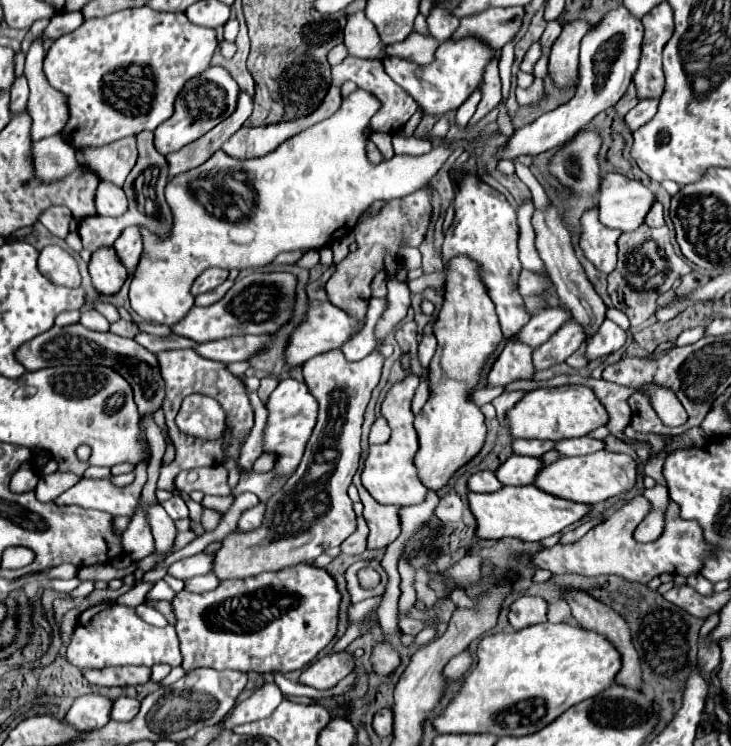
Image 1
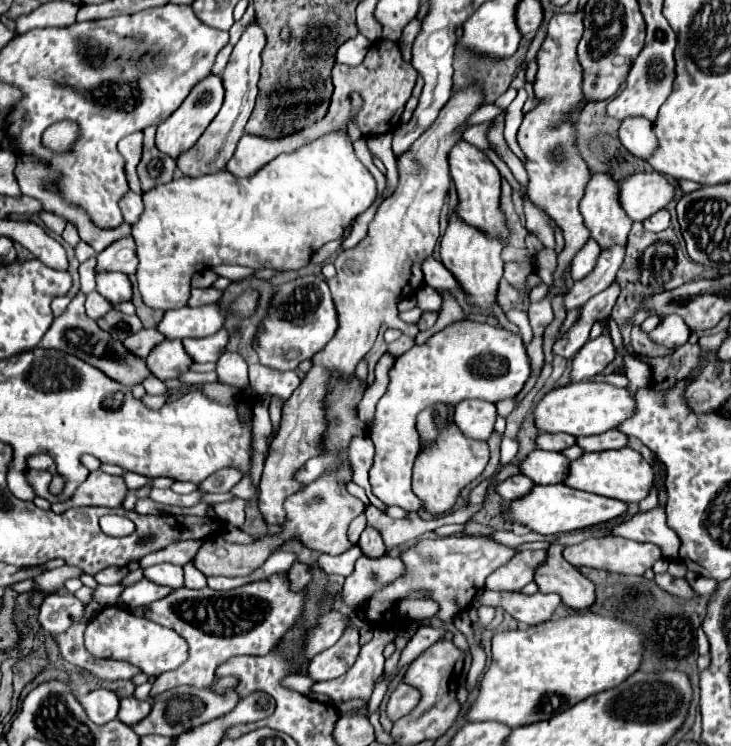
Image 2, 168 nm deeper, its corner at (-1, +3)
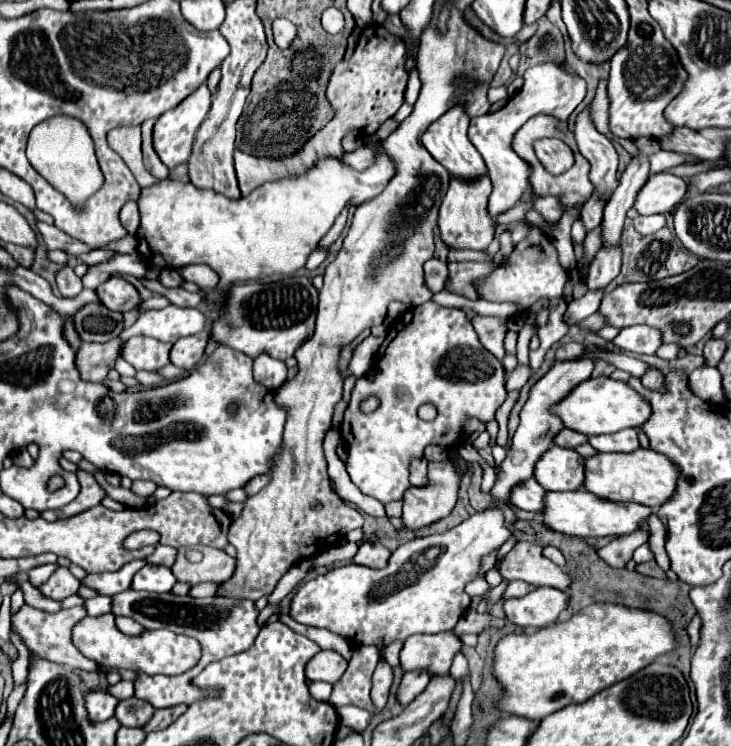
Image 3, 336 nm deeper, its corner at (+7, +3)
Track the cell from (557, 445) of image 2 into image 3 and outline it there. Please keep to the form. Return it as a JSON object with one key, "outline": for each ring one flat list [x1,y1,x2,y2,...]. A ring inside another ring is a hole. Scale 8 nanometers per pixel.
{"outline":[[564,428,558,436,556,436,556,444,564,446,564,448,576,448,580,444,586,444,588,436,582,436,580,432,572,432,570,428]]}

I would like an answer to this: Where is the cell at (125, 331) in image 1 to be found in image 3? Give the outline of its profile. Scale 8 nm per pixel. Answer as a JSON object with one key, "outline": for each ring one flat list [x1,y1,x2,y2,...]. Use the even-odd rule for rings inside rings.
{"outline":[[86,304,72,316,74,328,82,342,108,342,122,330,122,314,110,312,104,304]]}

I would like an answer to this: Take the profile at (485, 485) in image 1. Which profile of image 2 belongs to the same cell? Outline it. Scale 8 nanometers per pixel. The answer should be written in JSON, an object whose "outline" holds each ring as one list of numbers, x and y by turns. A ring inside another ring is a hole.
{"outline":[[516,474,516,476,510,476,510,478,506,478,504,482,496,484,494,490,496,490,496,494,500,494,504,500,516,500,516,498,528,494,532,486,534,486,534,482,532,482,530,478]]}

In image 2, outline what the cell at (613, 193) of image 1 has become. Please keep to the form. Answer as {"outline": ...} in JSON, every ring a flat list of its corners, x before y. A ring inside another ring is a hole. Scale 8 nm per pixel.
{"outline":[[658,172,626,176,618,182,618,188,620,208,634,222,642,222,664,208,676,190,676,186,672,186,672,182]]}

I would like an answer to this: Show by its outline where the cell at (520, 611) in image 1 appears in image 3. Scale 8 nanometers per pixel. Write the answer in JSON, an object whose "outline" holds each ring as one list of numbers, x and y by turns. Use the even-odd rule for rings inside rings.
{"outline":[[536,588,522,598,504,600,506,618,516,626,546,628,554,624,562,610,568,608,568,594,558,588]]}

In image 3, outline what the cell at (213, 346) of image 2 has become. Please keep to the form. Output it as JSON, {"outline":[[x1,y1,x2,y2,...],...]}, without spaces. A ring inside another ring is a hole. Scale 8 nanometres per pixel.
{"outline":[[206,330,194,334,194,336,186,336,186,338,180,338,172,350,170,350,170,362,178,368,184,368,184,370,192,370,204,356,204,348,208,344,208,338,210,334]]}

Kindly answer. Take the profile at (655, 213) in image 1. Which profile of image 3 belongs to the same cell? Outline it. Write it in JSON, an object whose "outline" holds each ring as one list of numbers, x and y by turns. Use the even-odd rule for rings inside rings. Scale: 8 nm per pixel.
{"outline":[[652,214,652,216,638,216,634,220,634,228,640,232,640,234,654,234,658,232,660,228,666,226,666,218,664,214]]}

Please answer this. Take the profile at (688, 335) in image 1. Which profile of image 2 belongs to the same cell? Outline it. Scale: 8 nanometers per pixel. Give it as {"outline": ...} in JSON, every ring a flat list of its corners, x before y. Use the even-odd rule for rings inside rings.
{"outline":[[676,314,664,318,656,330,650,332,650,338,656,344,662,344,666,348,678,348,682,344,688,342,690,338,690,328,686,328,686,322,682,318,678,318]]}

